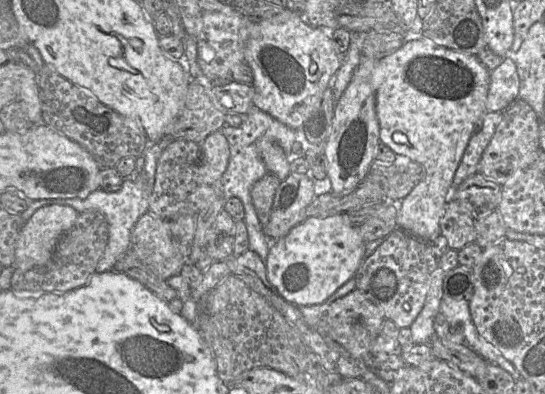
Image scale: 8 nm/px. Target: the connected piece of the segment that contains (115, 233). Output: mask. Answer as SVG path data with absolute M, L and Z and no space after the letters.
M163 137L158 142L150 142L145 148L143 156L137 157L136 168L130 176L123 179L121 188L116 192L105 192L101 189L96 189L91 192L85 199L38 199L28 200L29 204L25 211L19 215L26 222L33 213L40 207L46 205L63 205L72 207L79 214L87 211L99 211L107 219L109 225L109 238L104 254L99 260L96 272L107 272L113 270L113 267L119 260L120 256L128 249L131 233L137 220L149 211L149 203L153 192L157 161L162 151L170 142L176 140L174 138Z

